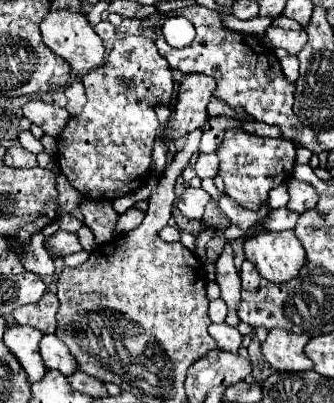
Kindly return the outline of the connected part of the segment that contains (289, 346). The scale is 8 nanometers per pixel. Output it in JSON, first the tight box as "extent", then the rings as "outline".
{"extent":[261,328,313,372],"outline":[[[271,328],[267,334],[267,340],[261,344],[261,352],[265,360],[279,372],[311,370],[313,364],[303,350],[307,342],[309,342],[309,336]]]}

